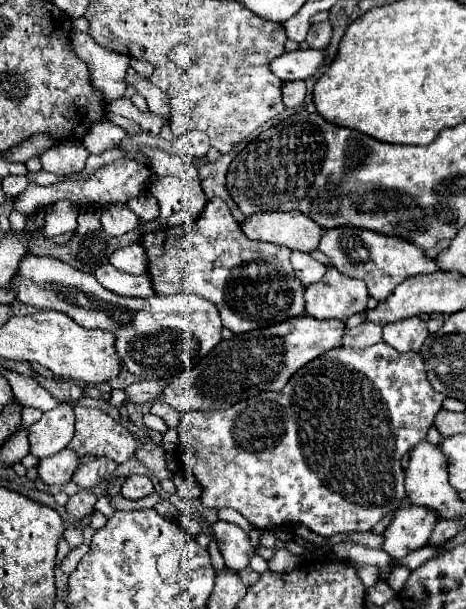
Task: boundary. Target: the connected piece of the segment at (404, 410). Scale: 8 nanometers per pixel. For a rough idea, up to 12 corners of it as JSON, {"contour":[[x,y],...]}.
{"contour":[[338,347],[182,415],[204,507],[370,531],[444,395]]}

